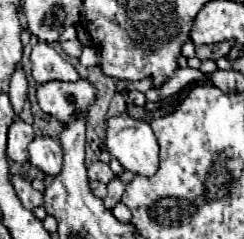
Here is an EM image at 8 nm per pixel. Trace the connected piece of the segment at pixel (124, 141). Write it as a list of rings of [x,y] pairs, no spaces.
[[[120,114],[108,120],[106,128],[106,146],[108,152],[118,158],[124,170],[130,170],[138,176],[154,176],[158,172],[158,142],[150,128],[150,124],[130,118],[128,114]]]

